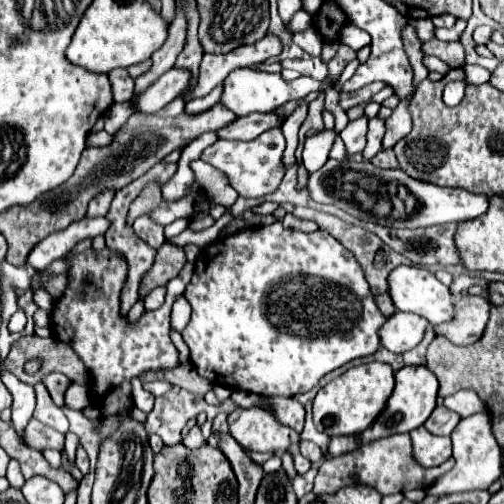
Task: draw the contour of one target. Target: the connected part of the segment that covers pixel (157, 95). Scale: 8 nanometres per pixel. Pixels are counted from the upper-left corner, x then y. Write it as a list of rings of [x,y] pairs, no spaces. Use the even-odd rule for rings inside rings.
[[[172,67],[142,95],[134,97],[134,107],[136,111],[142,113],[158,113],[172,99],[180,97],[190,87],[190,83],[192,83],[192,75],[188,69]]]

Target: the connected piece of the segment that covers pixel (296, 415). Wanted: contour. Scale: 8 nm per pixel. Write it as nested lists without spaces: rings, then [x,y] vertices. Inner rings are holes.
[[[262,397],[270,413],[284,425],[290,425],[298,433],[304,427],[304,407],[294,397]]]

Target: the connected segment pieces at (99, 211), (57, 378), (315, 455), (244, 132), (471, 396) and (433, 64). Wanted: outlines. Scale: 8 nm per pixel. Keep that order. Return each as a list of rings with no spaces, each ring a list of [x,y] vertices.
[[[104,189],[102,193],[98,193],[92,201],[90,201],[90,207],[88,207],[88,217],[94,218],[98,215],[106,215],[108,207],[114,198],[114,191],[112,189]]]
[[[48,373],[48,375],[44,375],[42,383],[46,385],[52,401],[54,401],[58,407],[62,407],[62,405],[64,405],[64,391],[66,391],[66,387],[70,385],[70,381],[66,379],[66,375],[62,375],[62,373]]]
[[[300,441],[300,453],[302,453],[306,459],[310,459],[312,463],[316,463],[316,461],[322,459],[322,451],[320,451],[314,443],[310,443],[310,441]]]
[[[252,113],[246,117],[234,119],[230,125],[218,129],[216,135],[218,135],[218,139],[250,141],[250,139],[258,137],[260,133],[264,133],[272,127],[280,127],[280,123],[282,123],[282,119],[276,117],[274,113]]]
[[[462,389],[462,391],[446,397],[444,405],[448,409],[454,409],[460,417],[468,417],[468,415],[472,415],[476,411],[484,411],[486,409],[484,401],[476,393],[472,393],[472,389]]]
[[[426,56],[423,62],[429,71],[439,72],[442,75],[446,75],[451,70],[447,64],[434,56]]]

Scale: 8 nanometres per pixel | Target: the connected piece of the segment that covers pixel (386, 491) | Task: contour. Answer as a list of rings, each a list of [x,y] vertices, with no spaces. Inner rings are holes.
[[[410,433],[402,435],[390,435],[376,439],[372,443],[366,443],[358,447],[356,451],[350,451],[340,457],[328,457],[322,467],[318,469],[318,475],[314,479],[314,493],[316,495],[334,495],[336,491],[348,487],[348,485],[370,485],[374,487],[380,495],[390,495],[390,493],[404,493],[408,489],[428,489],[440,475],[450,471],[454,467],[454,459],[448,459],[442,463],[442,467],[426,469],[414,461],[412,455],[412,439]]]

